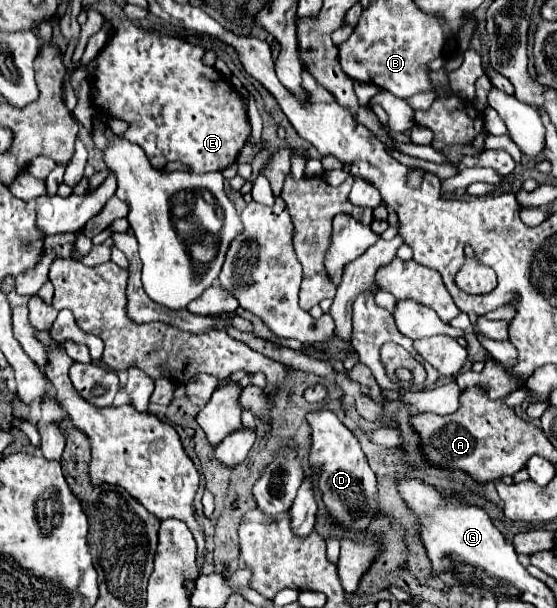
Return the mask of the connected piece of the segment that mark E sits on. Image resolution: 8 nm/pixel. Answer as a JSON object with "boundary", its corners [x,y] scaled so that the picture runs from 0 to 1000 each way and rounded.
{"boundary":[[[221,30],[203,49],[196,72],[174,95],[178,112],[171,122],[167,168],[192,174],[203,194],[221,194],[232,201],[232,214],[221,224],[260,247],[275,276],[293,276],[300,266],[321,263],[336,270],[343,283],[404,280],[425,263],[429,247],[451,217],[429,155],[415,148],[400,122],[368,109],[361,92],[364,79],[357,76],[246,46],[232,30]]]}

